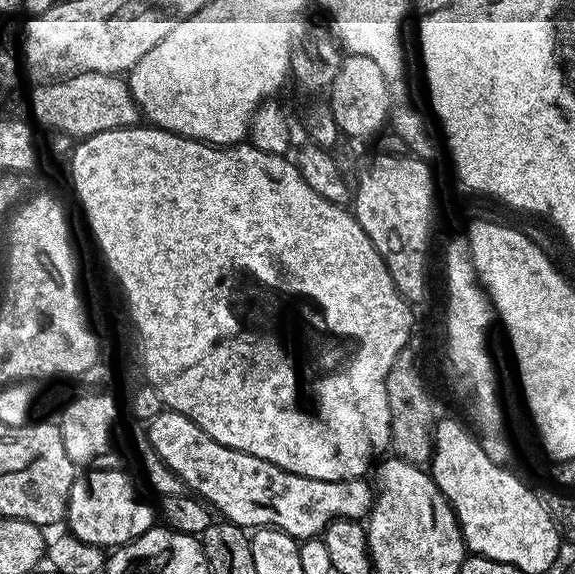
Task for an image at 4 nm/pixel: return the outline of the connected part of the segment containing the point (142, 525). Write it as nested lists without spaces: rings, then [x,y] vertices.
[[[95,469],[86,471],[75,480],[70,494],[66,499],[65,524],[70,524],[69,532],[78,540],[84,543],[97,545],[99,547],[117,547],[127,545],[132,539],[144,535],[144,531],[155,528],[156,509],[138,494],[138,489],[134,486],[135,478],[129,472],[121,469]]]

